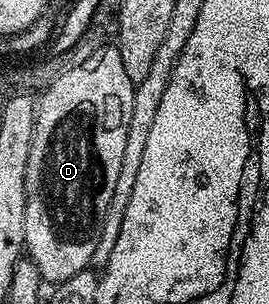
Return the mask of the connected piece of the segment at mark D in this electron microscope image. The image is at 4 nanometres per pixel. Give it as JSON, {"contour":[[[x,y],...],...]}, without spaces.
{"contour":[[[117,46],[102,47],[91,59],[78,63],[75,67],[67,66],[60,77],[56,77],[45,91],[41,92],[34,113],[34,132],[32,133],[32,149],[28,149],[28,169],[26,170],[26,204],[24,205],[24,244],[25,254],[36,265],[43,280],[51,285],[62,284],[76,273],[90,267],[92,253],[96,253],[96,241],[100,241],[100,233],[104,225],[104,217],[108,213],[108,205],[112,201],[112,193],[116,189],[116,177],[120,177],[120,165],[124,161],[124,141],[128,141],[128,120],[132,117],[132,97],[134,84],[124,73],[124,61],[120,57]]]}

